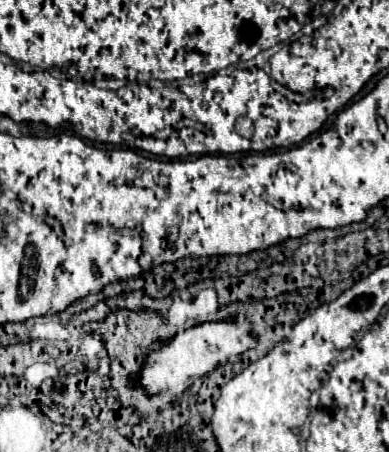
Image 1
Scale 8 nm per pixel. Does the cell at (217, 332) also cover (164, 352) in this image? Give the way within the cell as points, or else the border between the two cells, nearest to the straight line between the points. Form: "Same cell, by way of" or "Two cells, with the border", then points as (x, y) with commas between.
Same cell, by way of (196, 338)

